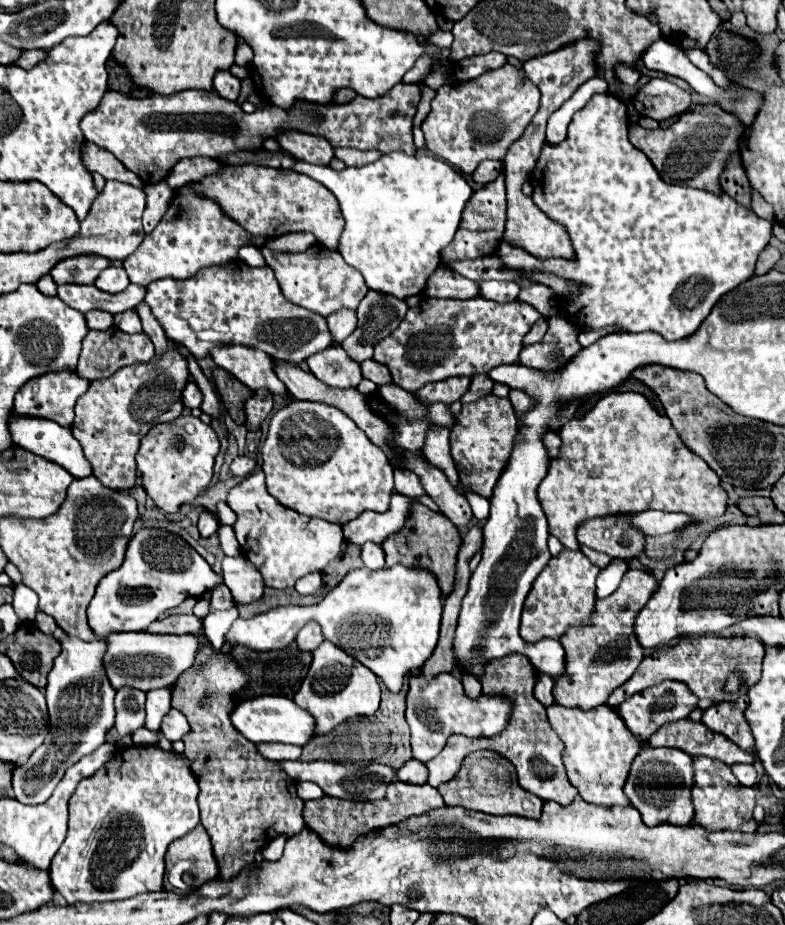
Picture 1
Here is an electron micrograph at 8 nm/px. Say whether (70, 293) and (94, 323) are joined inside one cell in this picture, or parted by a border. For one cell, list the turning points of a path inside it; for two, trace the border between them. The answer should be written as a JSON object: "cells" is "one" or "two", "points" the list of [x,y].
{"cells":"two","points":[[85,315],[86,312],[90,312],[90,310],[103,310],[113,315]]}

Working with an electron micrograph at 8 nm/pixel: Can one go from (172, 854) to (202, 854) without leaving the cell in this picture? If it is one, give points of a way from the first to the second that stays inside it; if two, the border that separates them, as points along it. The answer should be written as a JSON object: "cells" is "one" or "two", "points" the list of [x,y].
{"cells":"one","points":[[187,850]]}

